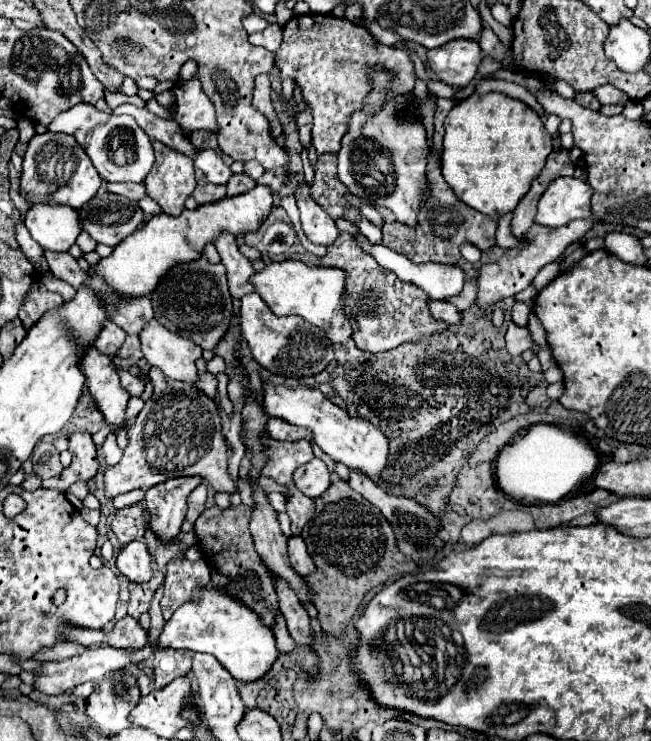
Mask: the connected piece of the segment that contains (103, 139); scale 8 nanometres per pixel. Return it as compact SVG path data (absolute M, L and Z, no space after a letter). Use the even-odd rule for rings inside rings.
M76 104L76 108L62 112L50 122L48 130L74 136L90 156L98 174L108 182L142 182L154 164L154 148L142 128L120 128L114 116L94 108L92 104Z

